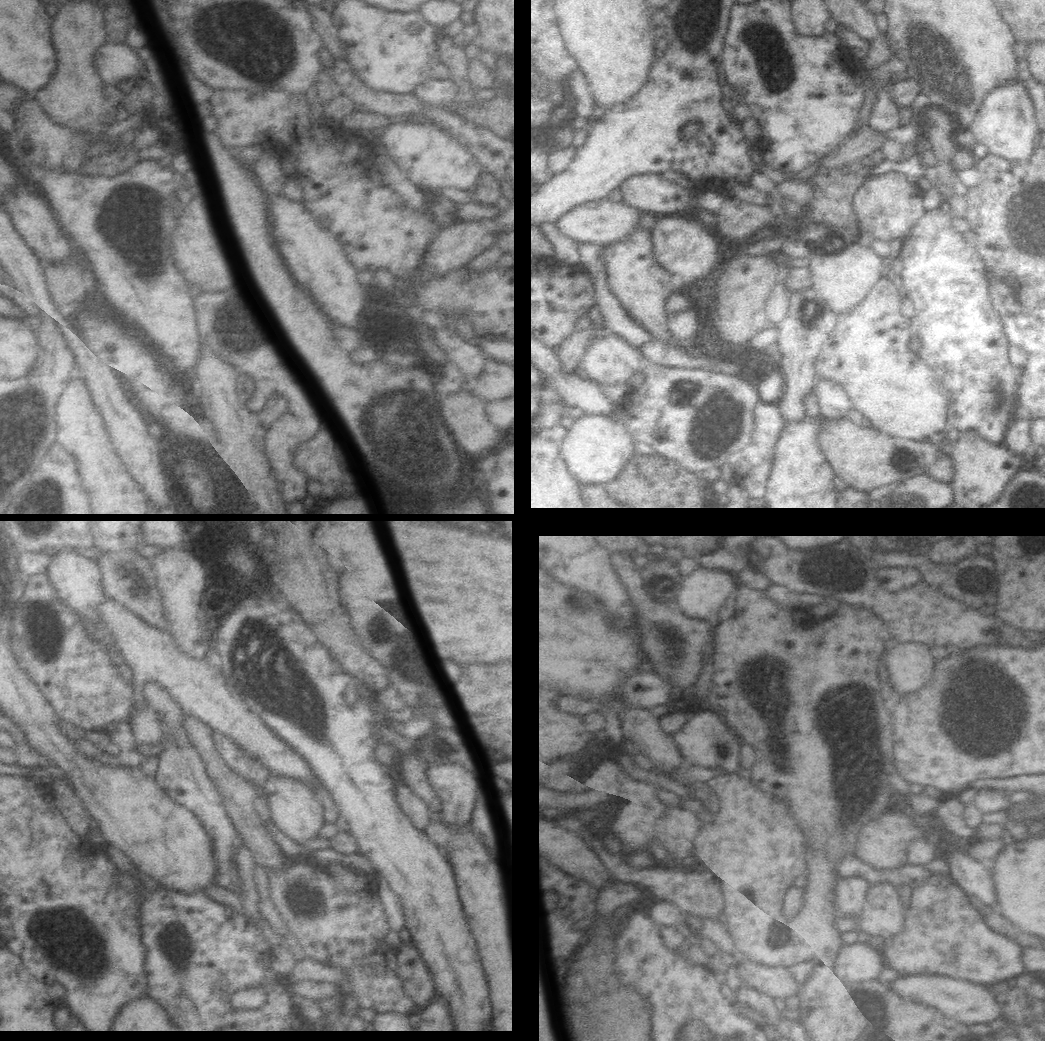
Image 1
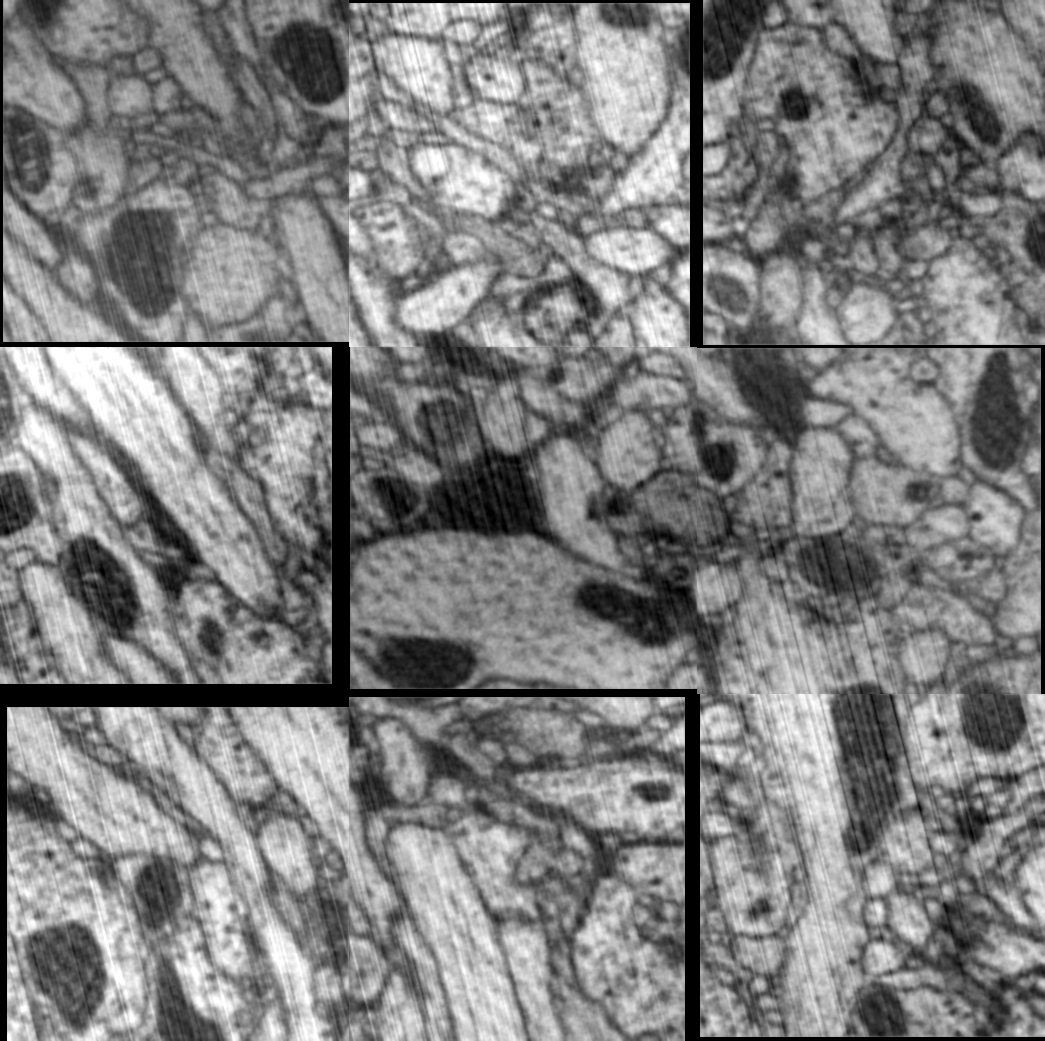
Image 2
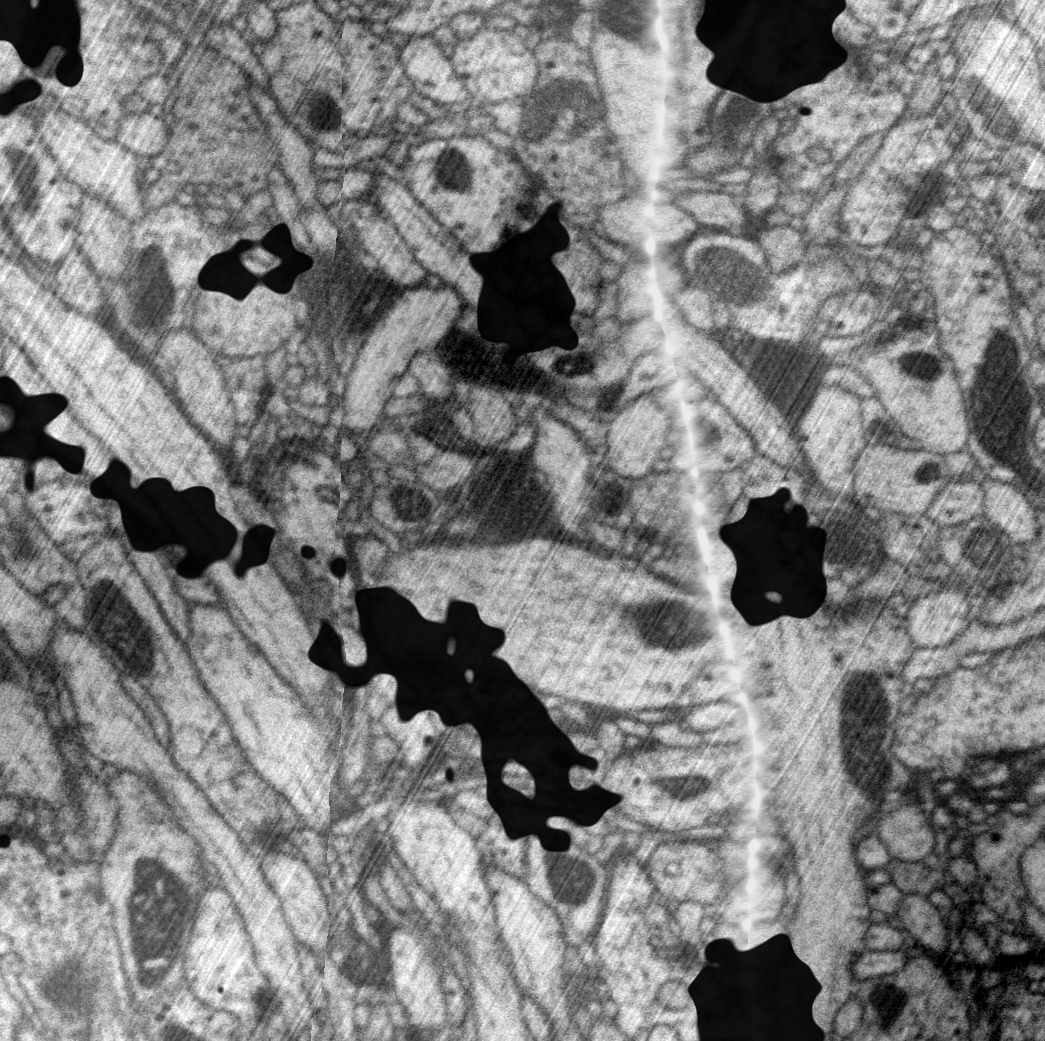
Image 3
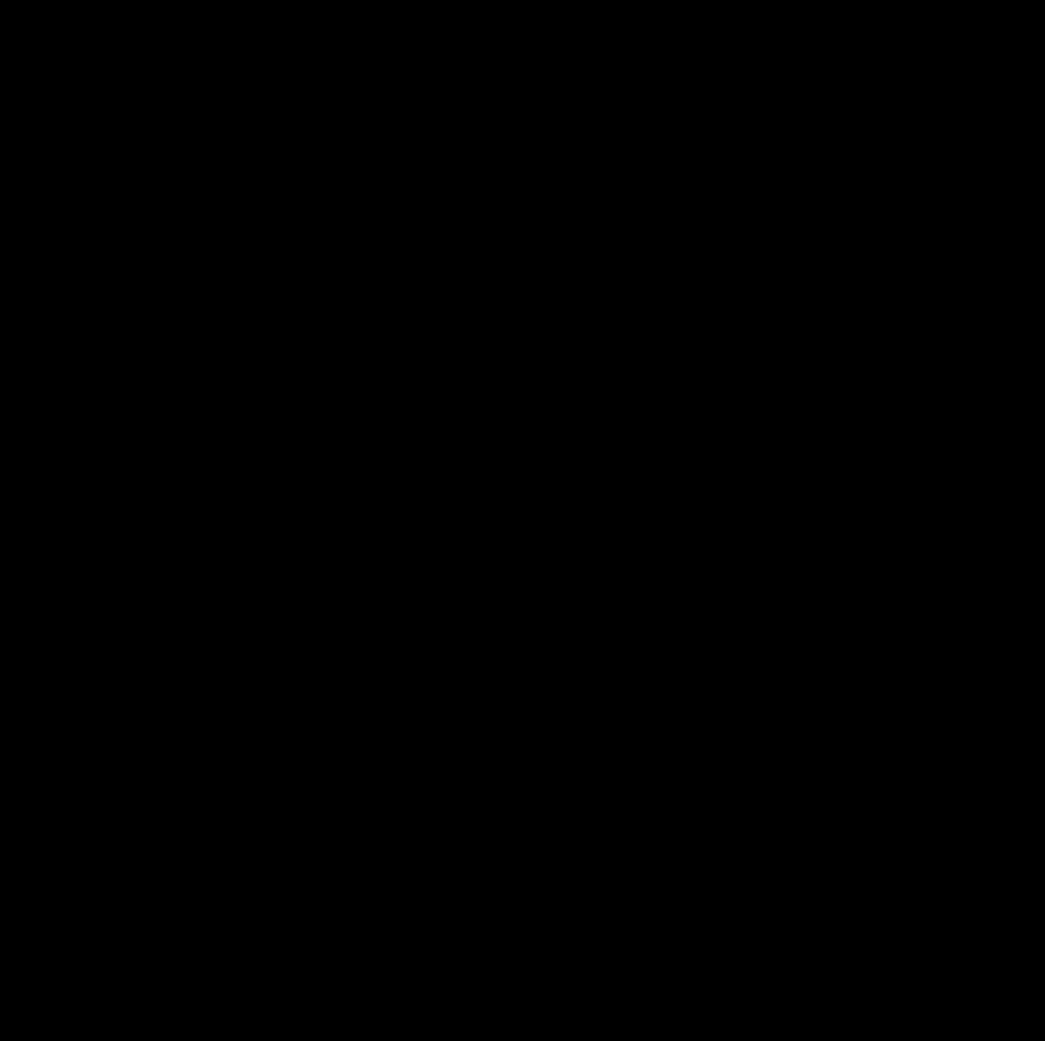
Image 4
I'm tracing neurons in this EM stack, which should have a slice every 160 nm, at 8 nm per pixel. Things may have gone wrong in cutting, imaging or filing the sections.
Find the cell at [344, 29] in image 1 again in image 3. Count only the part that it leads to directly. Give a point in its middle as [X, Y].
[432, 74]

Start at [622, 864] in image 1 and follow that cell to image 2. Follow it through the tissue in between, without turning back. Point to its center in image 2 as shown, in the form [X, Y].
[667, 870]

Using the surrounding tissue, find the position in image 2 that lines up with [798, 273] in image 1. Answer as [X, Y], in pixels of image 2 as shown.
[819, 296]

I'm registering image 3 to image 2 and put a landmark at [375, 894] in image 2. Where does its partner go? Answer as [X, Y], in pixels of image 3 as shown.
[389, 887]

